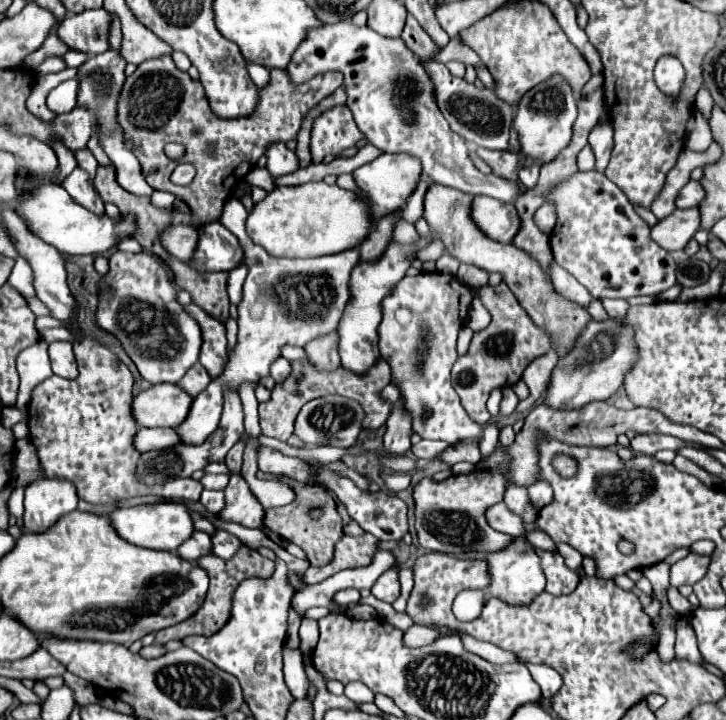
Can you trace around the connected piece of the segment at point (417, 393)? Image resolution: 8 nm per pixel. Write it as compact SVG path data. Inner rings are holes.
M427 272L419 276L405 276L393 288L393 294L389 294L385 302L381 302L383 318L381 318L381 326L377 328L379 350L393 370L393 382L401 384L401 396L405 400L405 408L413 414L413 430L421 438L443 440L447 444L459 444L463 440L473 440L473 438L477 438L477 442L483 440L483 426L473 422L465 414L457 398L457 392L451 386L451 366L457 360L457 332L465 324L471 300L473 300L471 290L463 286L455 276L441 272Z

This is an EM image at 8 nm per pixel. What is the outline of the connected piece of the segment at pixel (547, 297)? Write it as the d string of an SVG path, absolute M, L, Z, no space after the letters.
M431 184L429 190L427 190L427 194L425 194L423 218L431 226L433 234L445 244L447 254L451 254L453 258L457 258L463 264L481 266L489 274L499 272L503 276L503 282L517 296L517 300L527 310L527 314L531 316L531 320L537 326L541 326L541 328L545 328L545 330L551 332L551 346L557 350L559 356L563 356L567 350L573 348L573 342L575 342L577 334L591 320L591 316L587 314L585 308L575 306L573 302L561 298L553 290L553 286L549 286L549 282L547 282L545 272L541 270L541 266L527 252L515 248L513 244L501 244L501 242L489 240L473 224L473 220L469 216L471 200L473 200L473 196L469 196L469 194L461 192L461 190L447 188L447 186L441 186L441 184Z

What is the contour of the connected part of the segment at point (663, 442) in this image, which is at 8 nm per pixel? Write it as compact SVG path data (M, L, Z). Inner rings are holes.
M639 434L631 440L631 448L643 454L655 454L659 450L677 450L685 446L683 440L673 438L673 436L665 436L665 434Z

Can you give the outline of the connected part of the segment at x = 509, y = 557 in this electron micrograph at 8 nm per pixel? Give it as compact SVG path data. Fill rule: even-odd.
M517 538L513 542L513 546L509 546L507 550L489 554L489 578L491 578L491 584L487 588L489 596L501 598L503 602L507 602L511 606L525 606L527 602L533 602L533 598L537 598L537 594L543 592L545 576L541 572L539 558L535 556L535 552L529 546L531 544L525 538Z

